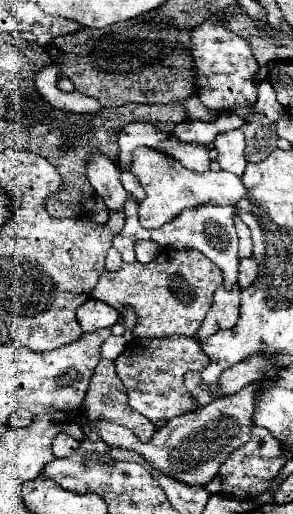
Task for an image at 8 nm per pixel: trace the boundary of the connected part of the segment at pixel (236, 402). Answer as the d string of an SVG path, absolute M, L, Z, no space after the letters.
M272 381L250 383L244 389L240 389L238 393L218 399L216 403L210 403L204 409L180 415L180 417L168 421L166 425L162 425L148 443L138 441L130 429L120 427L110 421L104 421L104 419L88 421L88 417L82 417L80 427L86 433L88 431L96 433L108 445L132 449L132 451L144 455L156 469L160 469L188 485L206 485L214 479L220 465L238 449L238 445L248 443L248 437L252 435L252 427L254 427L252 415L256 409L260 389L264 389L264 385L270 385L270 383Z

